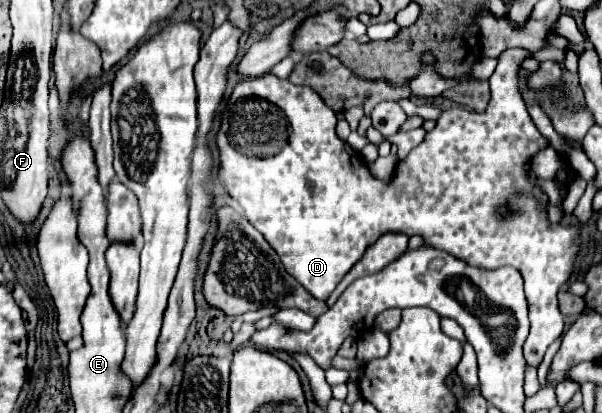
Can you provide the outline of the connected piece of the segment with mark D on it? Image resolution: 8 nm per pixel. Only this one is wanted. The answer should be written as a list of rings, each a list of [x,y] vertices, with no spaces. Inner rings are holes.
[[[266,74],[264,78],[256,78],[256,80],[248,80],[248,82],[240,82],[234,88],[232,94],[234,100],[234,108],[230,108],[230,114],[224,114],[222,120],[222,128],[218,132],[218,148],[220,148],[220,178],[224,180],[228,194],[240,202],[240,206],[246,210],[246,218],[248,222],[258,228],[260,234],[264,234],[264,238],[268,240],[268,244],[276,250],[276,254],[280,256],[286,272],[290,276],[294,276],[312,296],[316,296],[318,300],[326,300],[332,290],[338,286],[338,282],[348,274],[348,270],[356,264],[356,260],[360,260],[360,256],[364,256],[366,248],[372,246],[382,234],[388,232],[400,232],[406,236],[422,236],[424,242],[436,250],[444,250],[450,256],[456,256],[458,260],[464,260],[466,264],[472,264],[476,268],[484,268],[484,270],[496,270],[502,266],[512,266],[516,268],[522,278],[524,278],[524,292],[526,292],[526,300],[528,300],[528,308],[530,308],[530,334],[528,340],[524,344],[524,358],[530,366],[538,368],[538,364],[544,358],[546,348],[562,334],[564,330],[564,320],[562,320],[562,312],[558,308],[558,290],[562,284],[566,284],[574,272],[574,260],[580,252],[580,230],[574,226],[560,226],[560,224],[550,224],[548,222],[548,198],[546,194],[540,190],[540,186],[532,180],[532,158],[550,146],[550,142],[538,132],[538,128],[534,126],[532,120],[528,120],[528,112],[520,112],[520,114],[506,114],[506,112],[472,112],[466,110],[462,106],[452,106],[448,110],[442,112],[442,116],[436,122],[436,128],[432,132],[428,132],[426,140],[412,150],[404,160],[398,162],[392,178],[388,182],[378,180],[376,176],[372,176],[372,172],[368,170],[364,156],[358,154],[358,164],[356,164],[356,150],[340,140],[336,136],[336,112],[332,112],[332,108],[328,108],[320,96],[316,92],[312,92],[312,88],[300,88],[296,84],[292,84],[290,80],[280,80],[274,74]],[[266,98],[276,98],[276,104],[268,102]]]

